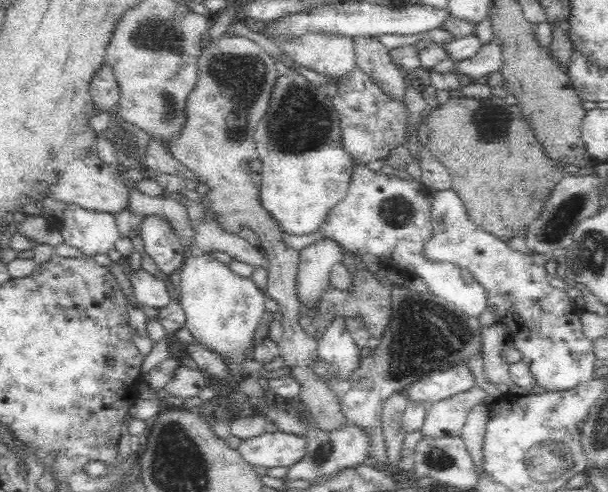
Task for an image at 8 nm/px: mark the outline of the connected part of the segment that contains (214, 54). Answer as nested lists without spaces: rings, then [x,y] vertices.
[[[226,34],[213,42],[206,42],[203,55],[199,58],[198,82],[195,91],[187,100],[186,110],[188,122],[181,134],[174,142],[168,152],[173,157],[183,162],[189,170],[201,177],[201,183],[210,188],[205,198],[204,204],[213,208],[213,214],[209,217],[217,219],[223,223],[223,227],[229,233],[237,233],[238,230],[247,226],[258,234],[263,243],[263,255],[268,262],[267,296],[274,299],[278,304],[278,311],[281,312],[283,336],[279,341],[278,349],[280,356],[284,360],[285,366],[291,368],[291,376],[297,378],[301,383],[301,394],[297,400],[305,404],[308,418],[321,430],[331,430],[346,422],[346,418],[340,409],[339,402],[335,398],[333,391],[317,377],[313,371],[313,364],[317,362],[318,341],[311,336],[307,336],[300,330],[298,325],[298,312],[300,307],[297,298],[297,274],[299,274],[300,251],[289,248],[283,242],[285,229],[281,227],[279,221],[263,207],[260,200],[260,184],[255,180],[253,172],[249,169],[249,164],[257,157],[254,133],[257,124],[263,119],[267,112],[267,105],[271,98],[275,80],[279,76],[280,66],[258,43],[247,37]]]

